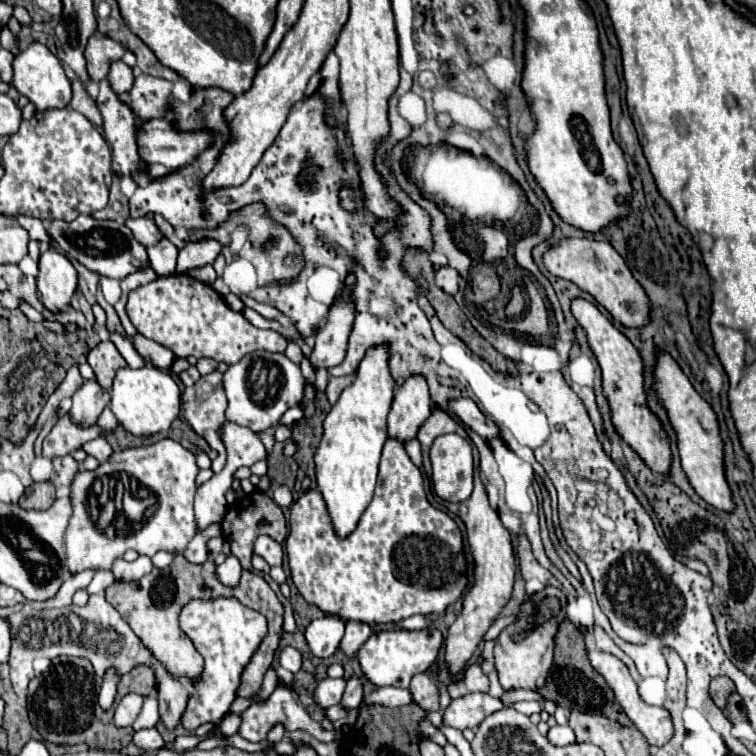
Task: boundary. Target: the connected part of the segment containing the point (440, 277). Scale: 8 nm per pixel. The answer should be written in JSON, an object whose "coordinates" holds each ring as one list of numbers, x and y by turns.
{"coordinates":[[440,267,440,269,436,271,436,285,438,285,444,293,448,293,448,295,456,295,456,291,458,291,458,281,460,281,460,275,458,275,458,271,452,269,452,267]]}

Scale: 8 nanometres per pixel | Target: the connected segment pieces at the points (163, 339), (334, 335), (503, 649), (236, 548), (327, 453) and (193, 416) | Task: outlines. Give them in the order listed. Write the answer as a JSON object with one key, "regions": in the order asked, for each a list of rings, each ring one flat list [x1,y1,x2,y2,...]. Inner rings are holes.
{"regions":[[[176,273,170,277,158,277,146,285,136,287,128,293,126,313,140,335,174,351,178,357,208,357,227,365,237,363,246,353,258,349,284,353,296,365,300,365,304,357,296,343,288,343,280,333,272,329,254,327,242,313,232,311,224,303,222,295,218,295,210,285,190,275]],[[348,271,342,293,330,305,324,323,316,333,314,351,310,355,310,363,314,369,316,367,330,369,344,361,348,349,348,335,352,331,352,323,356,317,356,303,352,297,354,287,356,287,356,275,354,271]],[[546,621,546,623,538,625,530,635,526,635,522,641,512,641,510,629,504,629,500,633,500,641,496,643,496,649,494,649,494,661,496,661,496,671,498,671,504,691,510,691,510,689,536,691,536,689,544,687,548,671,554,663,556,631,558,631,558,621]],[[254,491,246,497,242,497,240,501,232,503,224,515,222,521,222,535,224,539,230,543,232,547,232,555,240,561,242,569,252,569,250,565,250,557,252,557,252,549,254,549,254,541,258,535,270,535,272,539,276,539,278,543,282,543,288,535,288,527,286,527,286,519,284,513,280,509,280,505,274,503,272,497,268,497,264,491],[262,521,266,521,268,525,260,525]],[[388,343,370,347,364,355,352,385,348,385,324,419,324,433,316,451,316,481,328,505,334,531,346,537,354,531,360,515,368,507,376,487,378,461,388,439,386,417,392,405,396,381,388,371]],[[214,371,202,375,192,387,186,387,182,393,182,411,188,425,208,441,212,449,218,451,218,457,212,463,214,471,220,471,226,463,226,451,220,435,226,417,226,395,222,387,222,373]]]}

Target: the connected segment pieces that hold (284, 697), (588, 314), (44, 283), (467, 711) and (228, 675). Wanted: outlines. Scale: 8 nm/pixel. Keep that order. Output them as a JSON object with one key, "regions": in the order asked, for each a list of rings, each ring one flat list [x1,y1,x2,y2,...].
{"regions":[[[278,685,264,705,250,705,250,707,242,713,242,725,240,725,240,731,238,731,238,733,240,733,244,739,248,739,248,741,258,743,258,741,266,739,266,733,268,733,268,731,272,729,272,725,278,723,278,721,284,723,288,731,304,729,304,731,308,731,314,739,318,739,318,741,322,741,322,743,332,743,332,741,336,739,334,729,324,729,322,723,314,721,314,719,306,713,306,709,296,701,294,691,292,691,290,687,286,687,286,685]],[[574,299,572,301,572,313,576,321,584,327,588,335,588,343,600,363,602,369,602,387,606,393,606,399,612,409,612,423,620,437,644,459,644,463,658,475,668,477,672,469,672,451,670,451,670,437,656,417,654,411,648,407,648,397,644,391,644,361,638,349,628,341,626,335,622,335,598,309,596,305]],[[54,249,40,255,40,275,38,275,38,299,50,313,64,311,78,287,78,273,70,259]],[[468,693,464,697,452,699,444,711,444,725,456,727,460,731,478,727,488,715,502,709,502,701,490,697,488,693]],[[220,599,190,601,180,613,180,623,184,623,184,631,194,639,194,645,204,659,204,671,200,673,200,679,192,681,196,695,190,695,188,711,184,711,182,719,182,727,186,731,194,731,204,723,218,725,228,715,240,687,240,675,266,637,266,619,262,613,242,605,240,601]]]}

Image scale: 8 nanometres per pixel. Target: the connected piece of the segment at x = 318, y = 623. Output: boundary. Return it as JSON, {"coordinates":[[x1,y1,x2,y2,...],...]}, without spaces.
{"coordinates":[[322,617,322,619,314,619,308,629,306,629,306,641,308,641,308,647,312,649,312,653,318,657,318,659,328,659,330,655,334,655,334,651,340,647,340,639,344,637,344,621,338,619,338,617]]}

